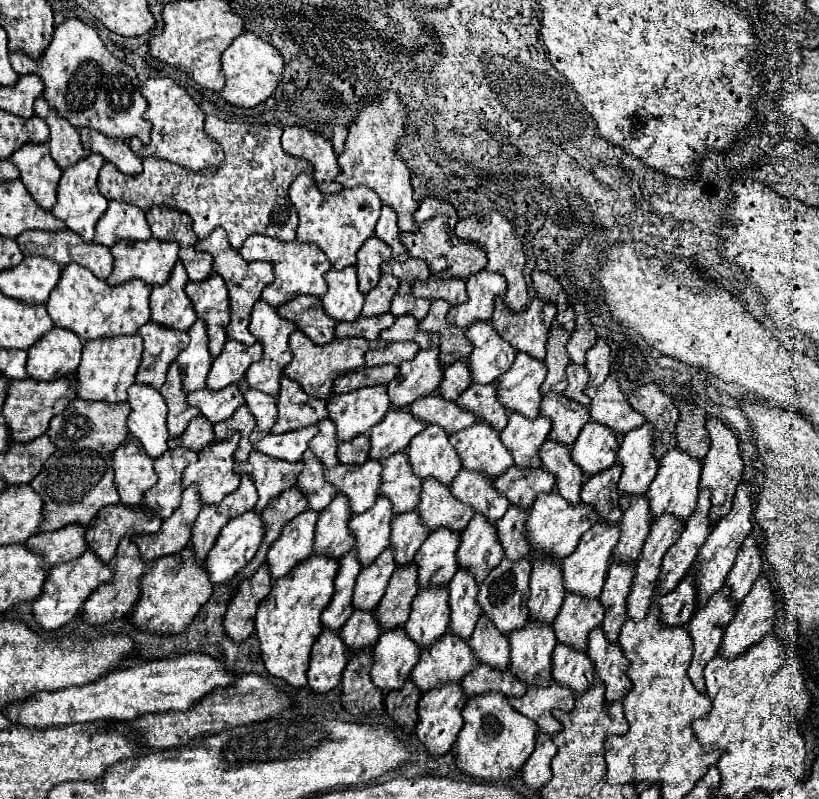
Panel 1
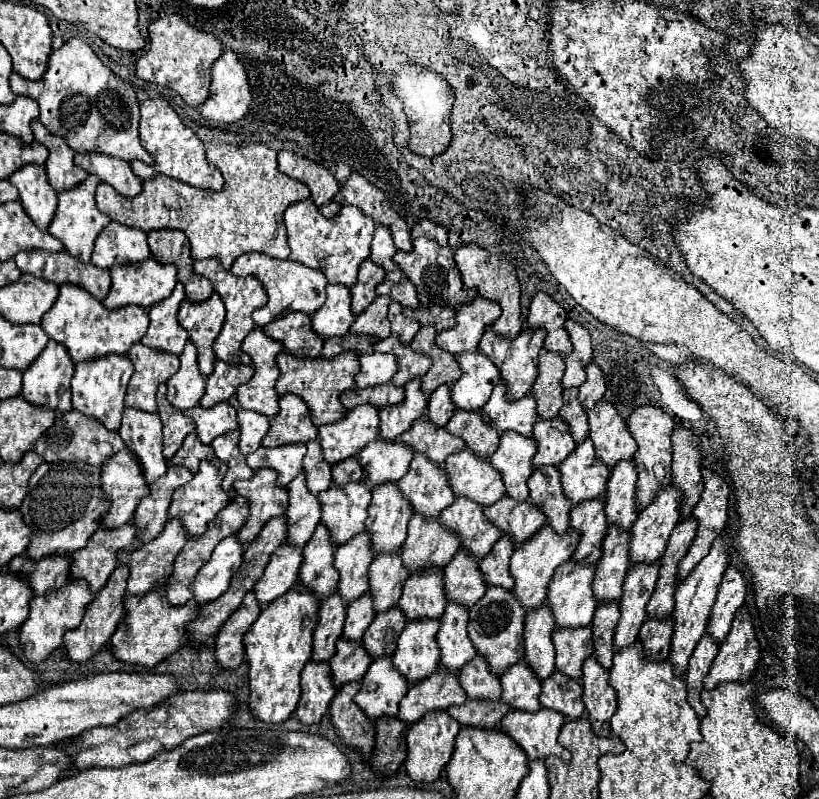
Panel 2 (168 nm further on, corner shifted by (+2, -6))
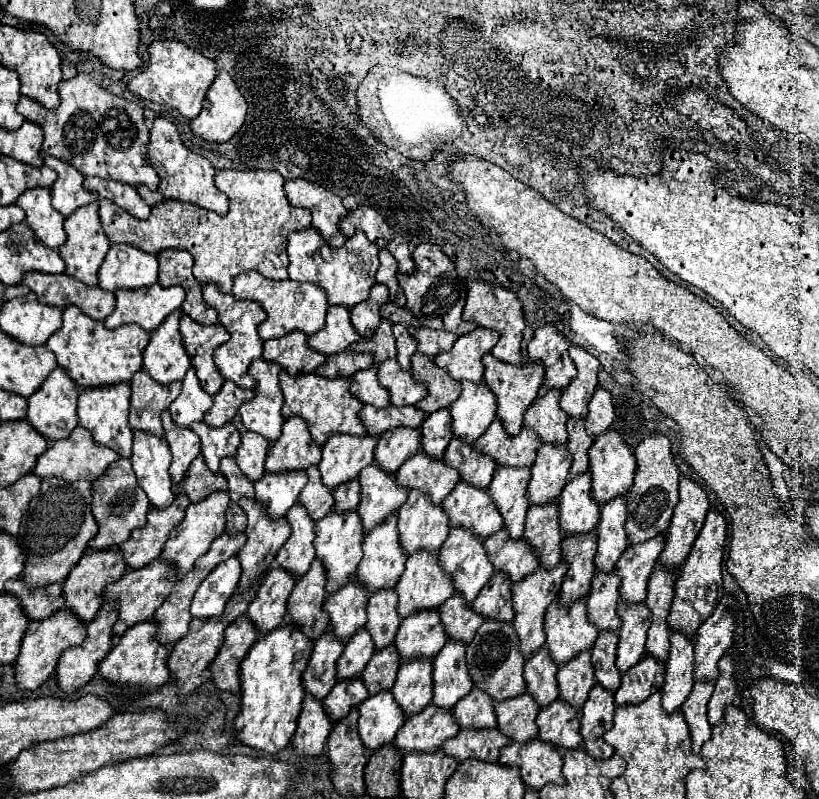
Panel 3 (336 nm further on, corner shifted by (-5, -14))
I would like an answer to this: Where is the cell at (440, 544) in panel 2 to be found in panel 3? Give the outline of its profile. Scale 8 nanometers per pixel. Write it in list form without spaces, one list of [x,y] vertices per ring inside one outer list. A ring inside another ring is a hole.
[[[419,550],[407,558],[407,568],[395,586],[401,618],[417,610],[437,608],[455,592],[453,582],[449,582],[449,574],[441,570],[437,558],[439,554],[429,550]]]

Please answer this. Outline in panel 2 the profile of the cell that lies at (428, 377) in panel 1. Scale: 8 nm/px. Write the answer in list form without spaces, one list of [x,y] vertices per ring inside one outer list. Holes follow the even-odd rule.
[[[420,380],[418,382],[410,382],[410,386],[404,388],[406,390],[406,398],[402,404],[398,406],[388,406],[382,408],[378,412],[380,416],[380,438],[386,438],[388,442],[398,440],[400,434],[404,434],[414,420],[424,416],[426,410],[426,400],[428,396],[422,394],[420,390]]]

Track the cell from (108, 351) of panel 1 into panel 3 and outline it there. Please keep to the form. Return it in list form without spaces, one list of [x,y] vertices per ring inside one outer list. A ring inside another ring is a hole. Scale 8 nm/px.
[[[121,382],[121,386],[105,386],[105,390],[81,390],[79,394],[79,424],[85,426],[99,444],[105,444],[117,450],[123,458],[131,456],[133,430],[129,430],[129,382]]]

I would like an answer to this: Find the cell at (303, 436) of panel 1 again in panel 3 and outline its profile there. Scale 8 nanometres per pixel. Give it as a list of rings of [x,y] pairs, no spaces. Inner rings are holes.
[[[295,470],[289,474],[263,474],[255,482],[255,498],[259,502],[267,502],[269,516],[279,518],[285,516],[287,510],[297,502],[299,492],[307,484],[305,470]]]

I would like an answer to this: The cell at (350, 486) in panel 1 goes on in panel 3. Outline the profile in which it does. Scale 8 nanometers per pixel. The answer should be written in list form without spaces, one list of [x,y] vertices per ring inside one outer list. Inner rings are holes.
[[[333,510],[317,522],[315,532],[317,532],[317,538],[315,538],[317,558],[323,560],[323,564],[327,568],[327,574],[329,574],[327,592],[333,592],[357,570],[357,566],[363,558],[363,552],[361,552],[361,544],[363,544],[363,538],[365,538],[363,522],[361,522],[361,516],[355,510],[349,510],[345,514],[339,514],[337,510]]]

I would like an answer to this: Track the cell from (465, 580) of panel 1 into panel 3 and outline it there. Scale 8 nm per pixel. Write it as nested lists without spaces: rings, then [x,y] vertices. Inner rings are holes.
[[[447,640],[433,658],[433,702],[441,708],[453,708],[471,688],[473,680],[465,662],[465,642]]]

